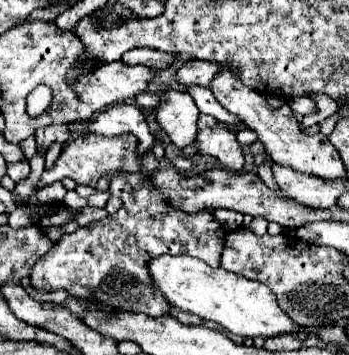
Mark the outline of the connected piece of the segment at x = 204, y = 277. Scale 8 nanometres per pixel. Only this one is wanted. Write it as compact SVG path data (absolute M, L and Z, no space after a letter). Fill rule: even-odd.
M160 255L148 261L148 271L152 285L160 291L170 305L194 313L204 321L214 321L226 331L240 337L272 337L280 333L292 333L300 329L292 319L278 307L276 297L272 297L270 287L260 281L246 279L238 273L228 273L222 267L212 269L208 263L188 257L188 255Z

